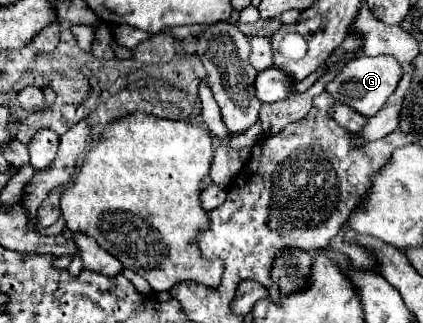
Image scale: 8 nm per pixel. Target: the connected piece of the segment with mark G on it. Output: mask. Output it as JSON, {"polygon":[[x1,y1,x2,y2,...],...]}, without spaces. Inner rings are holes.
{"polygon":[[358,56,352,62,348,62,342,72,326,86,326,90,336,98,336,102,352,106,356,112,364,116,374,116,388,100,388,96,396,90,398,82,402,78,402,66,392,56]]}

